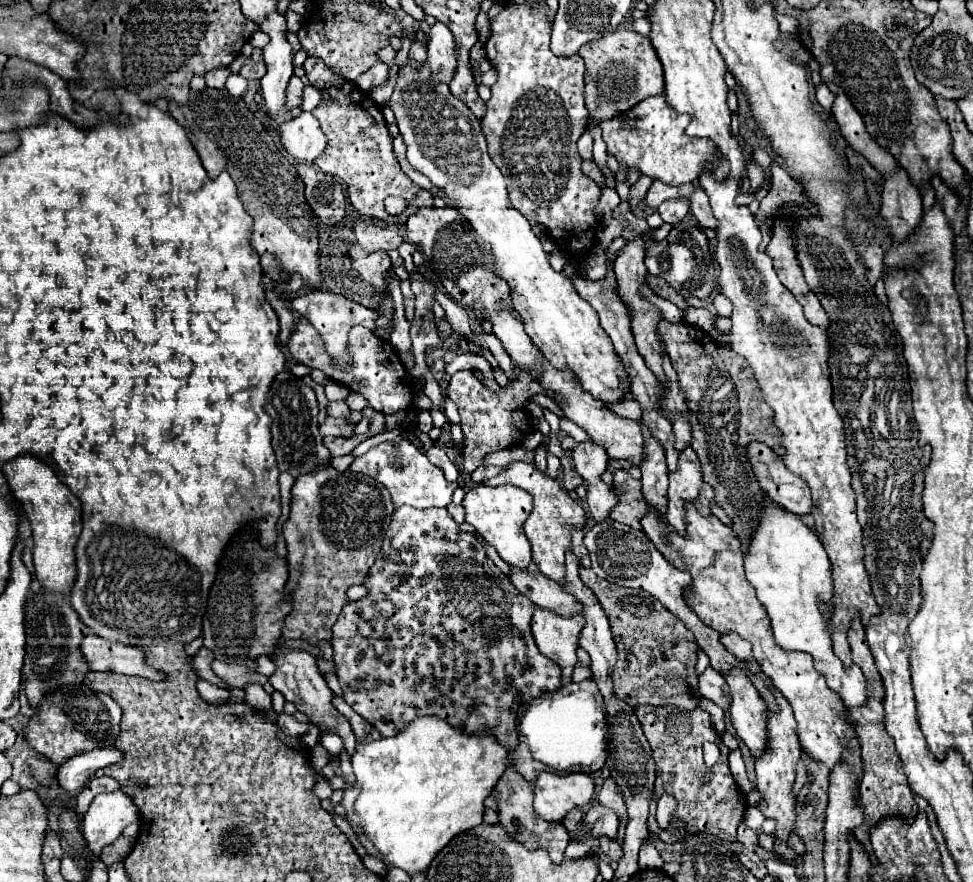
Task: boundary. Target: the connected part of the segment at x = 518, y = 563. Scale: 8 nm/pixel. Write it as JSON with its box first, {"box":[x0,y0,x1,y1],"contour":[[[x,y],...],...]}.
{"box":[463,485,531,567],"contour":[[[475,485],[467,491],[463,499],[465,507],[465,521],[475,527],[475,531],[497,549],[499,557],[515,567],[529,567],[531,563],[531,547],[527,543],[527,537],[523,535],[523,521],[531,513],[531,495],[519,487],[511,485],[499,485],[499,487],[487,487],[487,485]]]}

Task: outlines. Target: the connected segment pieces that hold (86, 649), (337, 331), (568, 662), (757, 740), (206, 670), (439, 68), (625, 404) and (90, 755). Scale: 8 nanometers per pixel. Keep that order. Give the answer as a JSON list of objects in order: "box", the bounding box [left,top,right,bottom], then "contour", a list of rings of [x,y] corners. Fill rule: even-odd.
[{"box":[79,635,163,681],"contour":[[[85,635],[79,649],[93,671],[139,675],[153,681],[163,679],[161,671],[147,667],[143,651],[137,647],[125,643],[113,643],[99,635]]]},{"box":[291,291,375,367],"contour":[[[311,291],[307,295],[295,297],[291,301],[291,307],[321,333],[321,337],[325,339],[325,347],[327,347],[329,355],[333,359],[337,359],[341,367],[347,367],[347,363],[349,363],[349,355],[347,355],[347,333],[349,333],[349,329],[353,325],[363,325],[367,329],[375,327],[375,323],[373,323],[375,311],[373,309],[363,307],[355,301],[345,299],[343,295],[335,295],[335,293],[329,293],[329,291]]]},{"box":[533,607,585,683],"contour":[[[537,607],[533,613],[533,637],[539,647],[539,651],[553,659],[561,667],[561,679],[563,683],[569,683],[571,671],[577,665],[577,641],[579,631],[583,629],[585,619],[581,613],[575,613],[571,617],[557,615],[549,609]]]},{"box":[723,667,767,755],"contour":[[[739,667],[729,669],[723,673],[729,689],[731,689],[731,705],[729,715],[733,721],[733,727],[737,735],[745,741],[745,745],[751,749],[753,755],[763,751],[767,747],[767,733],[763,723],[763,699],[747,673]]]},{"box":[193,647,226,688],"contour":[[[202,647],[199,653],[193,658],[193,665],[199,678],[215,684],[219,687],[226,688],[225,684],[211,669],[211,663],[214,661],[212,652],[206,647]]]},{"box":[427,21,455,83],"contour":[[[435,21],[429,31],[427,63],[433,69],[435,83],[451,81],[451,75],[455,71],[455,43],[453,33],[441,21]]]},{"box":[608,399,642,421],"contour":[[[625,399],[620,403],[610,404],[608,408],[617,415],[631,420],[640,421],[642,417],[639,403],[633,399]]]},{"box":[55,747,123,793],"contour":[[[113,747],[77,753],[71,759],[63,761],[61,765],[57,765],[57,771],[55,771],[57,783],[65,791],[75,793],[75,791],[79,791],[79,789],[83,789],[87,785],[87,781],[95,775],[97,769],[103,769],[107,765],[113,765],[121,757],[123,755],[119,753],[119,749],[113,749]]]}]

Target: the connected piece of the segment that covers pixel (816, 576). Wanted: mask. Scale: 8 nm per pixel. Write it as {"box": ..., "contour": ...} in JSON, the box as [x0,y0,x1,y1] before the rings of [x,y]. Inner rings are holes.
{"box":[745,507,867,706],"contour":[[[779,507],[779,511],[771,511],[771,515],[759,523],[759,531],[755,531],[755,539],[751,541],[751,551],[745,557],[745,573],[747,581],[757,591],[757,599],[767,609],[777,645],[787,651],[811,653],[815,668],[825,677],[830,689],[841,693],[845,706],[863,705],[867,699],[865,677],[855,663],[845,667],[835,656],[831,639],[827,637],[825,619],[817,607],[817,597],[823,595],[823,601],[831,599],[833,583],[829,557],[817,535],[801,523],[799,515]]]}

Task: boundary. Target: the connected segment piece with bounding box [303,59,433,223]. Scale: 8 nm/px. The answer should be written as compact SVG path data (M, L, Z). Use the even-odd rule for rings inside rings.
M307 59L305 61L305 73L311 79L311 83L321 91L323 101L317 109L313 109L313 115L319 119L321 129L327 135L327 149L319 159L315 159L315 165L331 173L347 183L347 195L351 205L363 215L373 219L383 219L387 223L405 223L409 215L415 213L415 207L419 205L433 205L433 195L429 191L423 191L419 185L415 185L401 169L393 155L393 139L387 133L387 123L383 119L381 109L369 99L367 93L357 89L351 81L343 79L341 75L335 75L323 61L319 59ZM397 195L407 199L407 209L401 215L389 215L385 211L385 197Z

